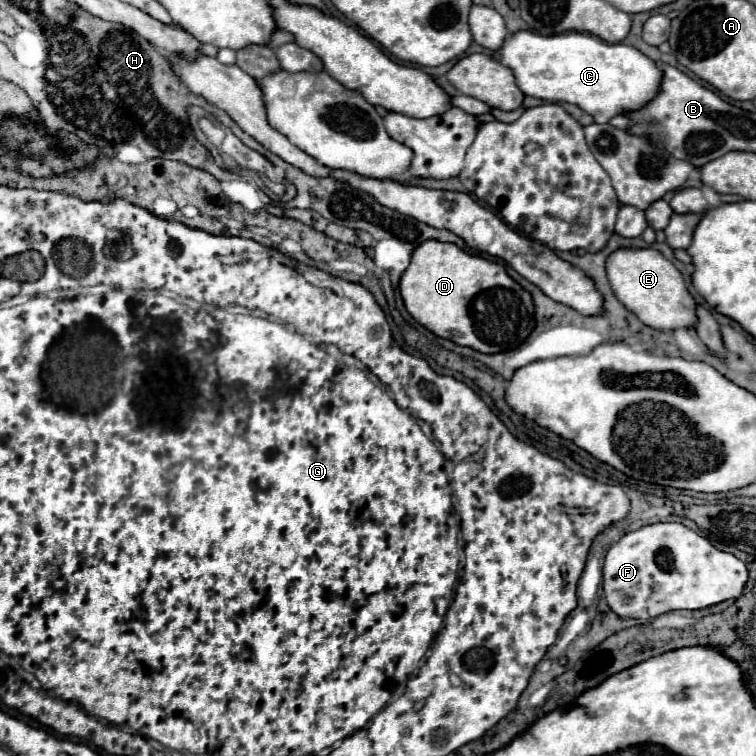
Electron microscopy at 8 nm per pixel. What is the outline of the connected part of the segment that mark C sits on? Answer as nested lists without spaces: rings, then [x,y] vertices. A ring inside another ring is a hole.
[[[521,30],[505,40],[497,60],[513,70],[525,96],[577,104],[599,124],[629,110],[641,110],[661,90],[661,68],[635,46],[609,44],[583,32],[541,36]]]

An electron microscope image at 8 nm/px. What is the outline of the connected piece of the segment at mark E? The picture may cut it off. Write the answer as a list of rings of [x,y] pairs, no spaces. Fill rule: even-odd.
[[[617,248],[607,256],[605,262],[609,284],[623,302],[623,306],[635,316],[657,330],[675,330],[675,328],[691,328],[697,322],[695,316],[695,300],[689,294],[681,272],[659,252],[653,248]]]

